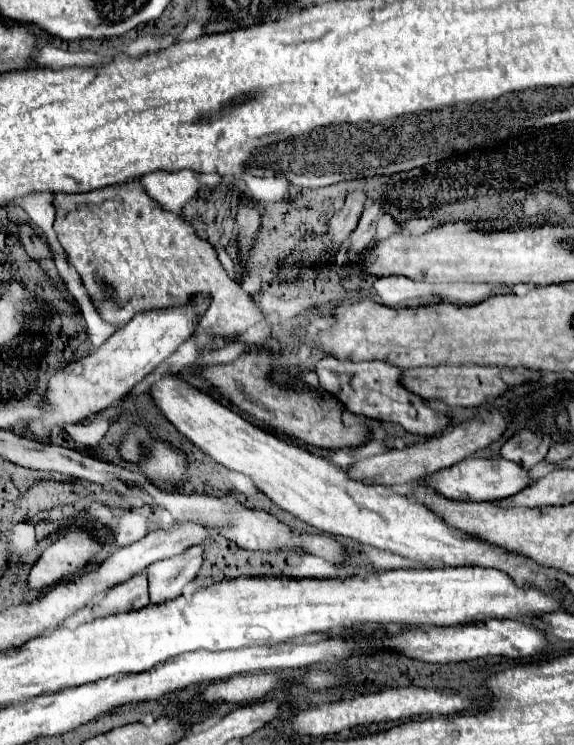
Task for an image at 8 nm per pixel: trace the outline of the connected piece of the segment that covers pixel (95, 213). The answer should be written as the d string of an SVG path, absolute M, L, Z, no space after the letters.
M136 181L78 195L60 193L54 197L54 205L54 231L58 233L58 241L66 249L70 263L80 273L96 311L114 329L122 329L136 313L180 307L192 303L196 295L208 295L210 305L198 317L192 341L198 351L214 351L232 341L238 341L238 333L246 333L250 325L256 325L262 319L262 313L252 301L252 297L246 291L242 291L238 281L228 277L212 245L200 239L184 219L176 215L172 217L172 213L156 205Z

